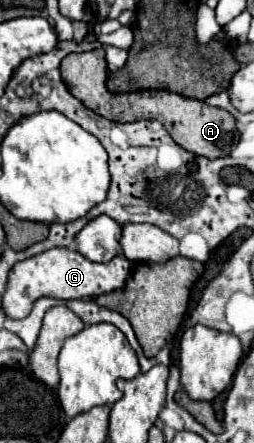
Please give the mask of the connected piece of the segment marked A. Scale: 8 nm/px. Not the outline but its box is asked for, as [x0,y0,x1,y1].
[62,49,238,159]

